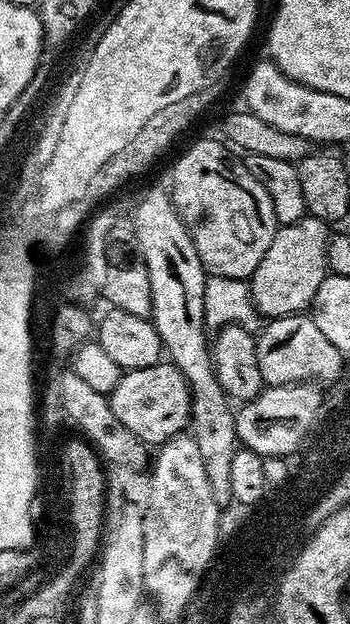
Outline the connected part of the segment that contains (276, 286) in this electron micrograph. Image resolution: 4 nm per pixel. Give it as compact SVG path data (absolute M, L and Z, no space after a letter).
M308 213L295 224L285 224L276 230L269 249L265 249L265 257L261 257L261 265L257 265L249 280L251 299L260 316L280 319L306 312L314 304L317 289L321 289L321 281L329 274L327 243L331 237L329 224Z

